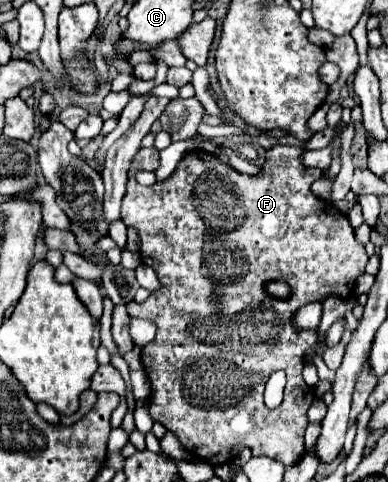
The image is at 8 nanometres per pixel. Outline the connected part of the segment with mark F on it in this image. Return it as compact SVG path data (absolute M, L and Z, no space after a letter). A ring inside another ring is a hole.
M161 131L155 136L155 148L140 150L128 172L122 220L108 230L110 238L124 250L126 226L138 228L142 236L140 256L144 264L154 268L160 280L160 288L148 300L142 304L126 304L132 318L152 320L158 326L156 338L142 350L142 364L152 382L152 396L148 398L150 416L172 430L190 454L212 466L230 464L244 448L250 448L254 456L268 456L284 466L292 466L304 454L306 412L314 400L314 390L306 386L302 368L306 350L318 340L318 334L302 334L296 330L294 314L304 304L324 300L328 294L350 298L356 278L364 272L368 254L356 242L348 218L332 208L330 202L312 196L310 186L322 170L302 166L302 148L272 146L266 150L266 164L254 176L226 166L216 154L194 150L178 162L166 180L154 186L140 186L136 172L156 170L160 166L158 150L170 144L171 136ZM278 278L292 284L292 296L286 300L272 298L264 290L268 280ZM274 370L284 370L288 384L282 404L268 408L264 404L264 384Z

